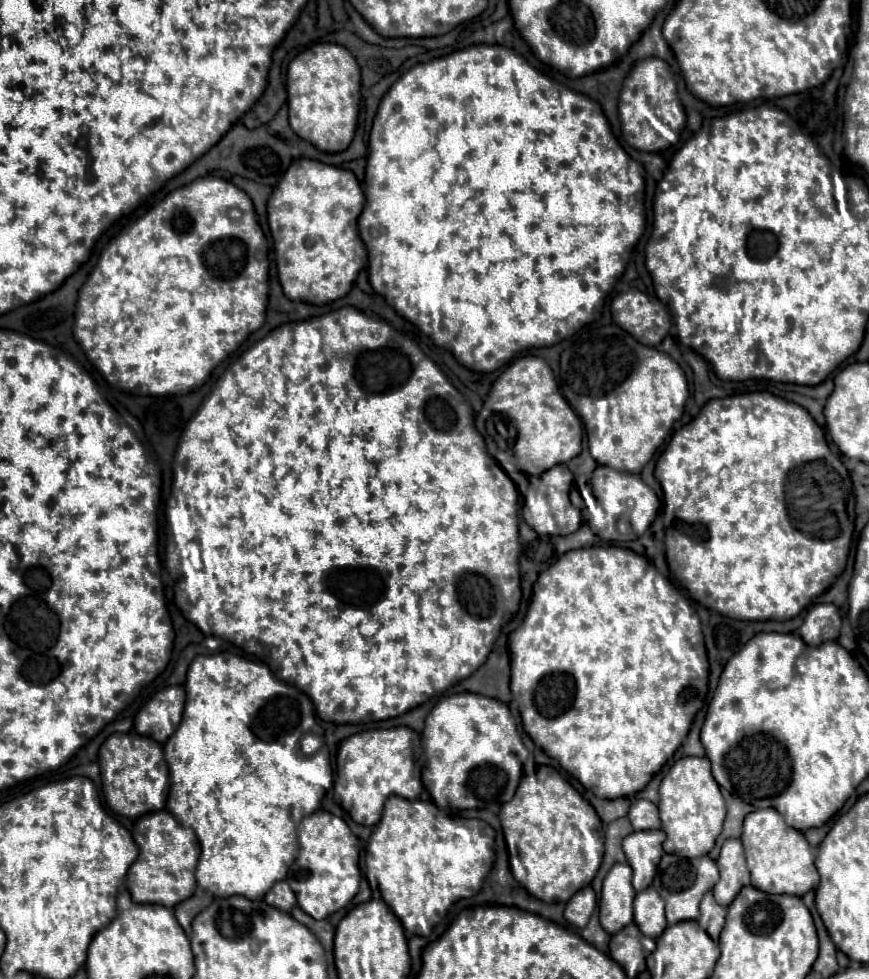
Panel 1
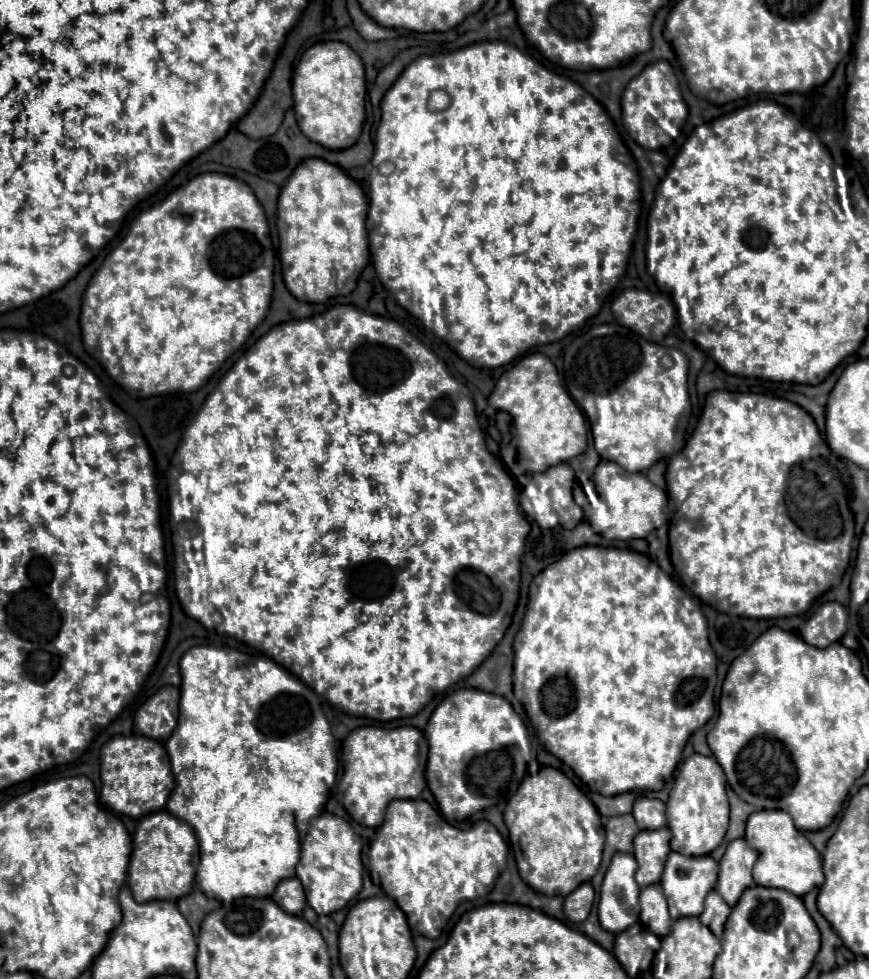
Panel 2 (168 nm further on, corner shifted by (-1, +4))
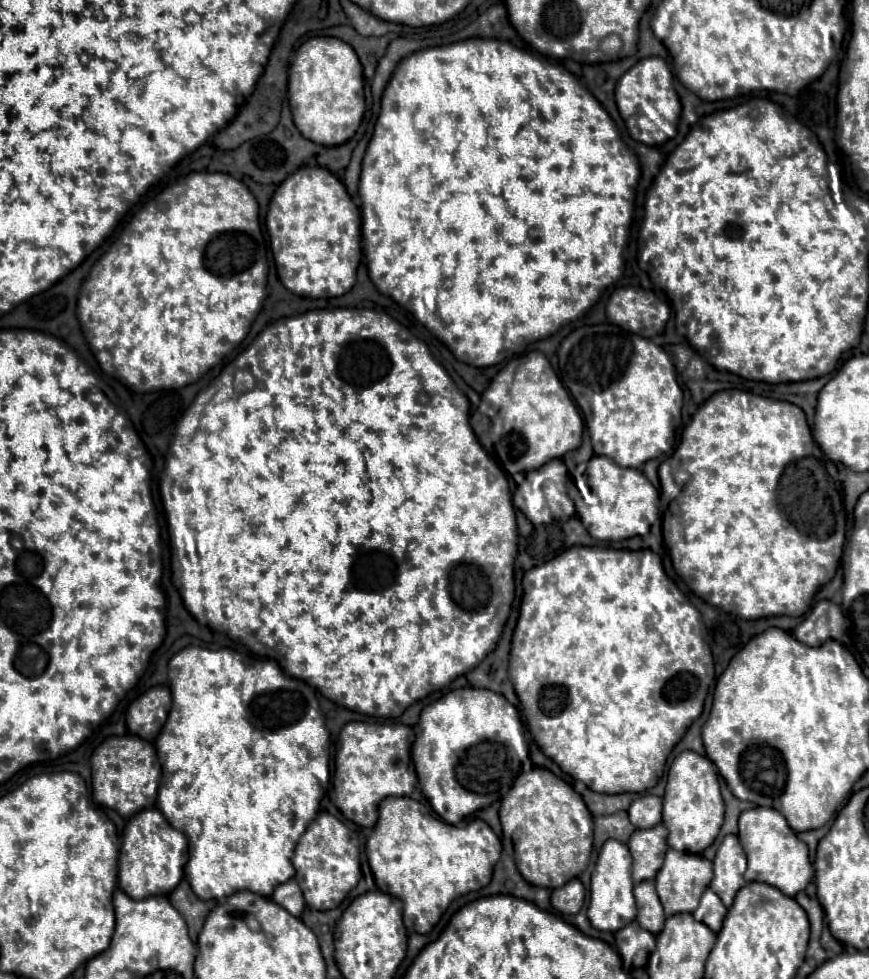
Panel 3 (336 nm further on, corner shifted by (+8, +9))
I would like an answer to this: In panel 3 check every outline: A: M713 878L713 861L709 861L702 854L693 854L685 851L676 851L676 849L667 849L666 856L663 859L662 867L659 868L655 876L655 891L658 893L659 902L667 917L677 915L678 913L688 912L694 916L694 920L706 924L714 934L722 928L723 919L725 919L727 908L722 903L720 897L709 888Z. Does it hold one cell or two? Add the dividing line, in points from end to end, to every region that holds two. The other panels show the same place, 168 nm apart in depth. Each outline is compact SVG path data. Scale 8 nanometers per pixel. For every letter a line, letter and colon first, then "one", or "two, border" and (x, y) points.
A: two, border (708, 888), (702, 892), (697, 906), (690, 913)

